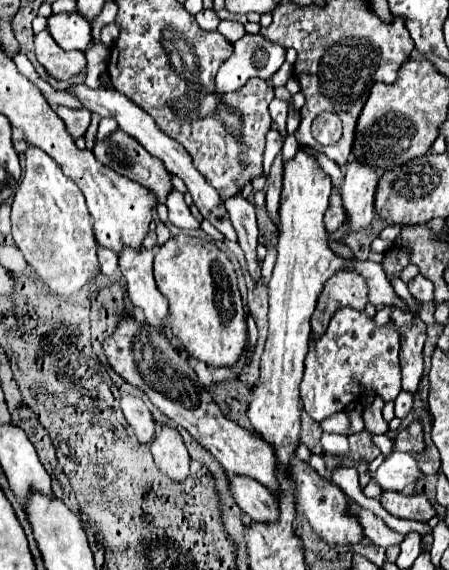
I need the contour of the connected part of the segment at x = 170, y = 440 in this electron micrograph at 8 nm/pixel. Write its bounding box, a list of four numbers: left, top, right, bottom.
[151,426,189,482]

